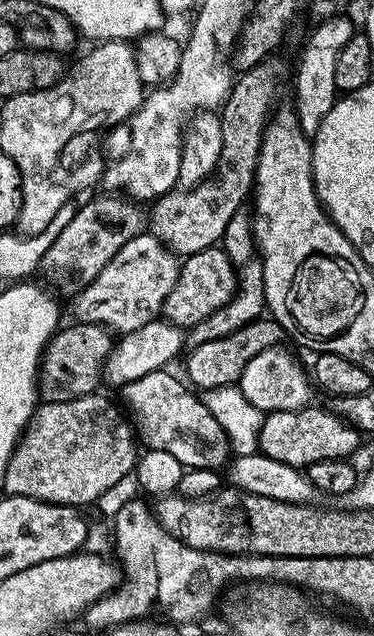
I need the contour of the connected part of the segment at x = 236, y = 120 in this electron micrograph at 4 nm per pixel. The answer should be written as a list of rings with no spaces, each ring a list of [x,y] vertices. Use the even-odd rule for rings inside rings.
[[[270,56],[244,71],[234,81],[233,90],[220,111],[223,152],[213,177],[192,188],[174,188],[152,203],[153,211],[150,209],[147,214],[148,233],[154,234],[174,254],[188,256],[218,245],[227,224],[231,224],[231,216],[242,209],[241,201],[252,195],[261,141],[265,127],[269,125],[271,111],[278,105],[277,93],[284,78],[285,66],[277,56]]]

